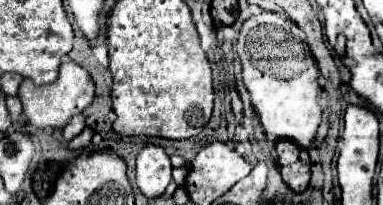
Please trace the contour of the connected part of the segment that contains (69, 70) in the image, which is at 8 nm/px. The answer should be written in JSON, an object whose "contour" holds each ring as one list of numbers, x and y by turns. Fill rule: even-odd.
{"contour":[[63,59,59,77,53,83,35,85,33,81,23,79,23,83,19,87,19,99,23,103,23,113,25,113,27,121,39,129,65,127,73,115,83,113,83,109,91,105,93,97,95,97,95,83,93,83,91,75,87,73,87,69,83,69,81,65,77,65,71,59]]}

